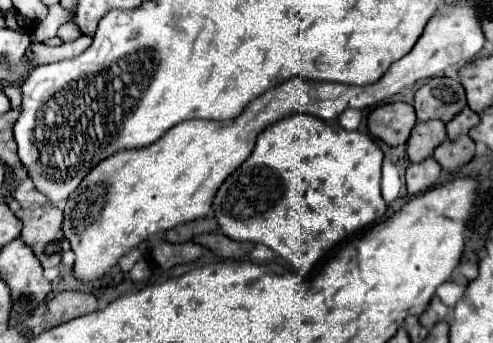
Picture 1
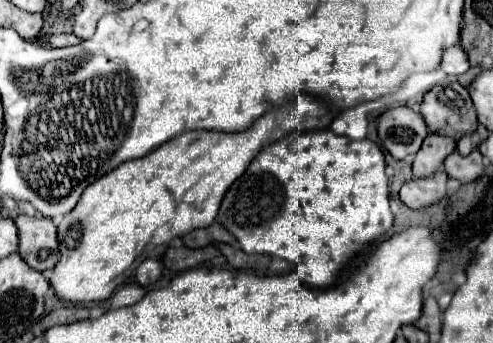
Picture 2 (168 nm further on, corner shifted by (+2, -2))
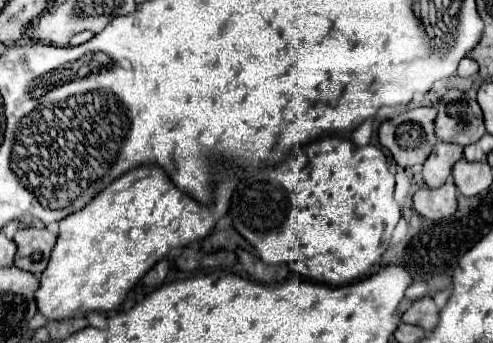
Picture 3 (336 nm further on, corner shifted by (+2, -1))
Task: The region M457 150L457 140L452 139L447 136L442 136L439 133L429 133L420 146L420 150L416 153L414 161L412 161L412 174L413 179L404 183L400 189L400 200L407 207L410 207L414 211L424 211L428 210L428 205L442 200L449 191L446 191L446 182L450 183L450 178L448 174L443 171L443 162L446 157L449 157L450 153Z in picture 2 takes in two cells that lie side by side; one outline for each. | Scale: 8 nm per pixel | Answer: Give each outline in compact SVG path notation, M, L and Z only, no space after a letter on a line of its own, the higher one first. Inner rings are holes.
M429 133L412 161L413 178L433 176L454 150L457 150L457 140Z
M441 167L433 176L413 178L404 183L399 193L400 200L411 210L428 210L428 205L438 205L438 202L449 194L449 191L446 191L446 182L450 183L450 178Z

